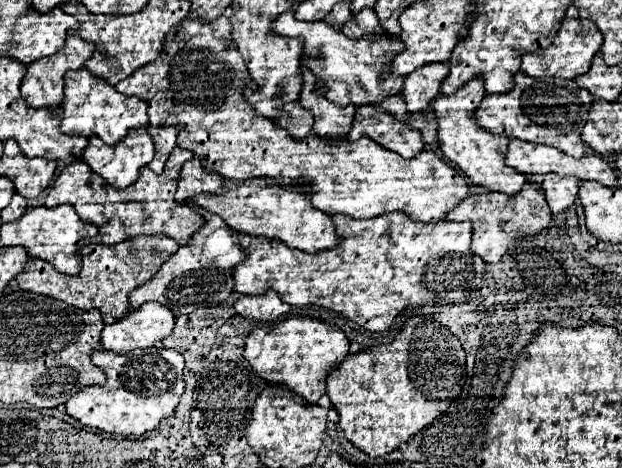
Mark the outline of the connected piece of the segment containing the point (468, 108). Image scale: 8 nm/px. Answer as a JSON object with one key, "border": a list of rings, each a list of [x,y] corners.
{"border":[[[472,79],[462,89],[458,89],[454,95],[450,95],[450,97],[438,95],[432,101],[432,107],[438,117],[440,149],[450,161],[454,161],[464,171],[464,175],[474,185],[482,185],[488,191],[500,191],[508,197],[518,195],[522,185],[528,181],[528,177],[518,173],[516,169],[510,169],[504,163],[510,139],[504,135],[490,135],[488,131],[478,127],[478,123],[474,119],[474,111],[480,105],[480,99],[484,99],[484,85],[480,79]]]}

